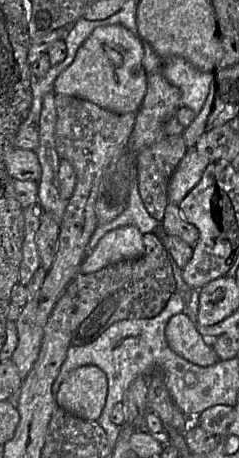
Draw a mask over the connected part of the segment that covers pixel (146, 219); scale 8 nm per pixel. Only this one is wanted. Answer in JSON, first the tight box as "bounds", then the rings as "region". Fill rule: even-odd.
{"bounds":[88,162,162,249],"region":[[[134,162],[133,181],[130,186],[127,208],[112,221],[97,226],[89,241],[88,249],[94,249],[106,233],[117,228],[124,226],[135,226],[142,234],[145,234],[154,232],[161,222],[162,221],[154,219],[144,206],[141,195],[139,193],[137,168],[136,162]]]}

